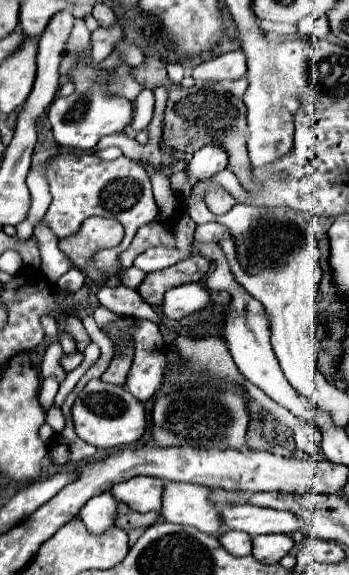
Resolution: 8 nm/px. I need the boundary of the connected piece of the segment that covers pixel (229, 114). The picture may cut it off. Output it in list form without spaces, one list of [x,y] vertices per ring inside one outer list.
[[[173,85],[165,109],[163,143],[173,151],[181,151],[189,155],[205,147],[205,143],[219,143],[219,147],[223,147],[229,155],[229,171],[237,175],[239,183],[249,193],[257,193],[261,185],[253,179],[251,163],[247,157],[247,119],[245,117],[247,117],[245,103],[227,91],[215,91],[213,87],[183,89],[179,85]]]

